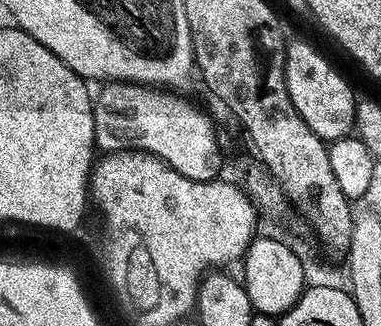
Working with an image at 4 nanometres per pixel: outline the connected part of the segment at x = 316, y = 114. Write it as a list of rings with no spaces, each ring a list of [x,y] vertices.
[[[295,42],[286,47],[285,57],[287,67],[285,68],[285,84],[289,88],[289,100],[293,100],[293,108],[301,112],[301,120],[317,132],[317,136],[324,142],[330,144],[339,138],[348,137],[355,130],[355,107],[357,95],[351,91],[351,86],[331,67],[331,62],[319,50],[314,50],[307,42]]]

